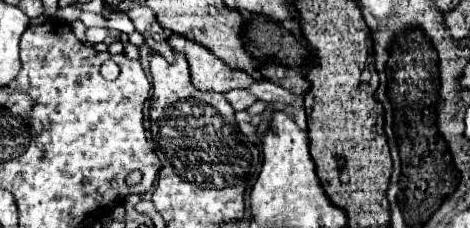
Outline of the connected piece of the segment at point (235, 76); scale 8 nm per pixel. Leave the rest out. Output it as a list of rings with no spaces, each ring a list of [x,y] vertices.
[[[173,34],[169,38],[169,44],[173,46],[175,52],[185,54],[191,68],[191,82],[197,90],[225,94],[229,90],[247,88],[249,84],[253,84],[253,78],[247,72],[231,70],[213,52],[209,52],[197,42]]]

